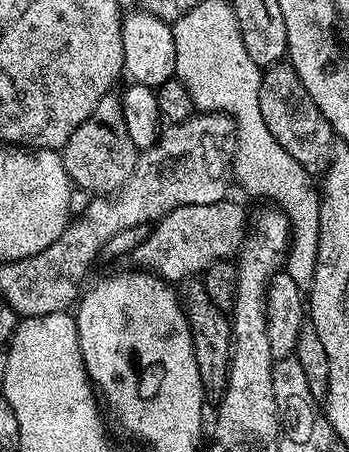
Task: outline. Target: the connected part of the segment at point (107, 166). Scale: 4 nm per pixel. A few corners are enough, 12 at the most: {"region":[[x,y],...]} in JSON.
{"region":[[120,94],[104,95],[60,150],[74,188],[111,195],[139,152]]}

